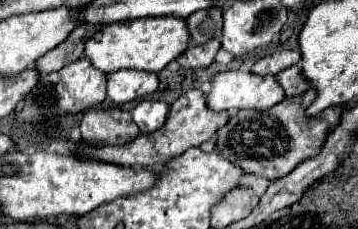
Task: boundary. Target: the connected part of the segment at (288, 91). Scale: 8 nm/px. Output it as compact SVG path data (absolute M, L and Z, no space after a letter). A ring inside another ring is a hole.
M289 66L289 68L281 70L275 78L277 78L279 86L285 90L285 96L301 96L309 88L307 80L303 80L303 76L301 76L299 66Z

